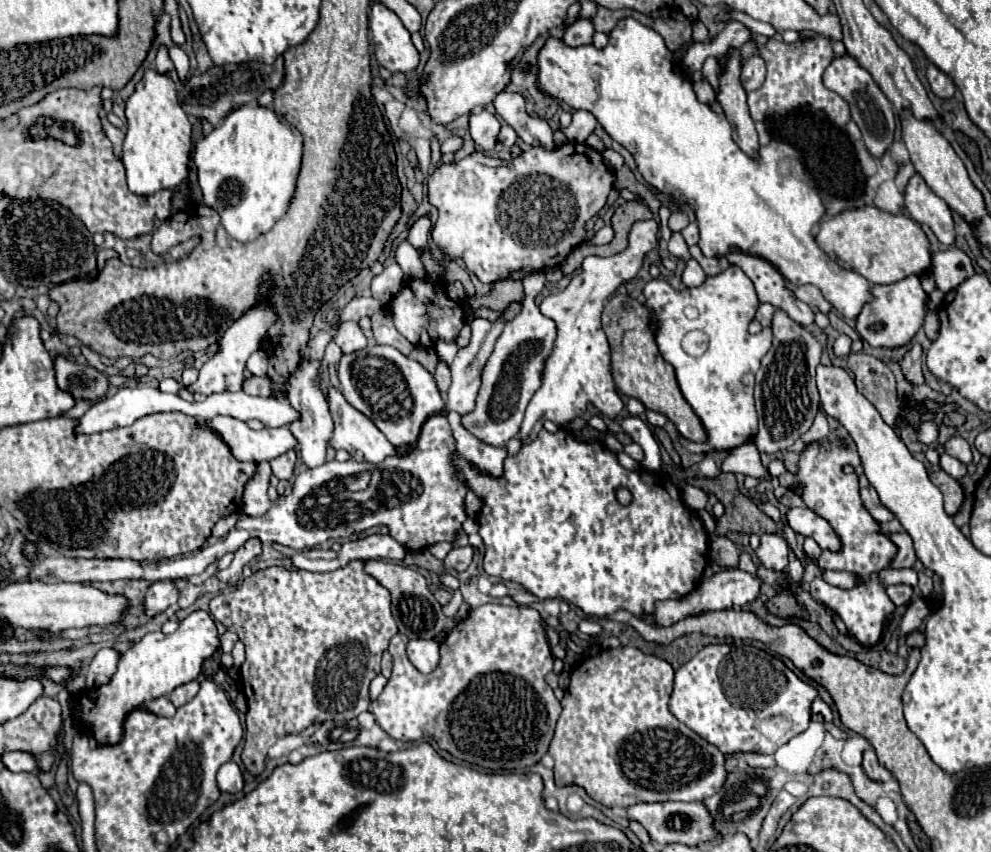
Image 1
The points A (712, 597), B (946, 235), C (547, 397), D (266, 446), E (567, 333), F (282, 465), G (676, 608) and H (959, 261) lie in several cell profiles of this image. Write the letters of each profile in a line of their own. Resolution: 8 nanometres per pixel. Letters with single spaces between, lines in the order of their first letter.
A G
B
C E
D
F
H

